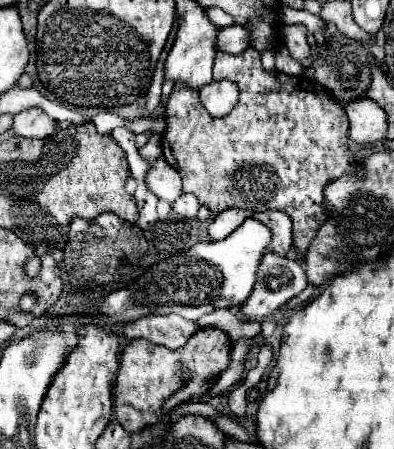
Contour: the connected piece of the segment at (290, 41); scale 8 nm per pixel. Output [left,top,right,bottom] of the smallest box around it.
[282,25,312,63]

